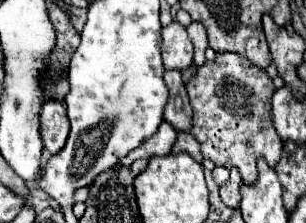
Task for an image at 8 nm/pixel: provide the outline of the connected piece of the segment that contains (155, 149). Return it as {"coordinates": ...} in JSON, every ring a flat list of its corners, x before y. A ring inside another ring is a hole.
{"coordinates":[[163,121,159,125,159,129,155,131,155,135,151,135,147,141,143,141,135,151,131,151,131,155,127,155,125,159,121,159,121,167,131,167,133,161,137,159,151,159,153,155,167,155,171,153,171,147,177,139,177,131,171,127,171,123]]}

